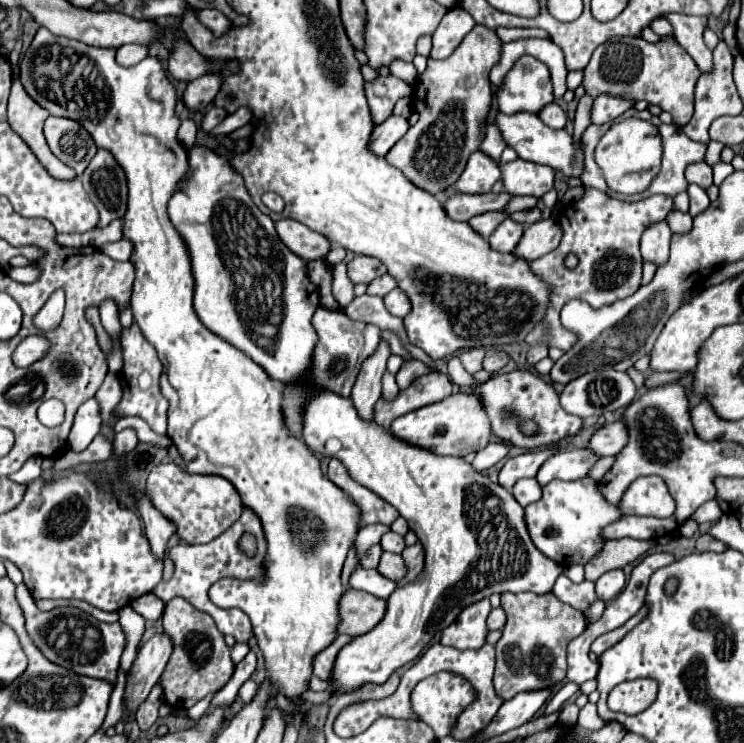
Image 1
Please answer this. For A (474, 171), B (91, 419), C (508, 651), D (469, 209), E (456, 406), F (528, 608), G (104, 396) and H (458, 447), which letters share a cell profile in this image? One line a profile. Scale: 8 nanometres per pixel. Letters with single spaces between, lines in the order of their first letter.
A
B
C F
D
E H
G

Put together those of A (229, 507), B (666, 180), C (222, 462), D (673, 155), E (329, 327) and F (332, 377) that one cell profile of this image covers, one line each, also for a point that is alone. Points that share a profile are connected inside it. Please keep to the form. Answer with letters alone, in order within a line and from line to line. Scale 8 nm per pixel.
A
B D
C
E F

